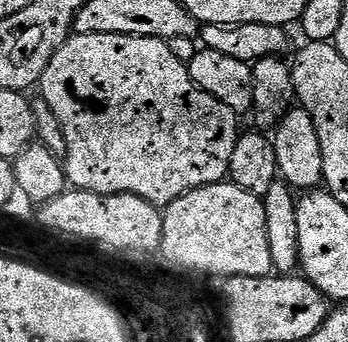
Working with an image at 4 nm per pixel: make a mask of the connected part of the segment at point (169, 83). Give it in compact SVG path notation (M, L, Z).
M73 34L47 64L39 94L55 112L67 140L63 165L70 187L100 194L134 194L164 208L187 192L228 179L231 152L239 137L239 115L194 84L188 65L172 54L164 38Z

